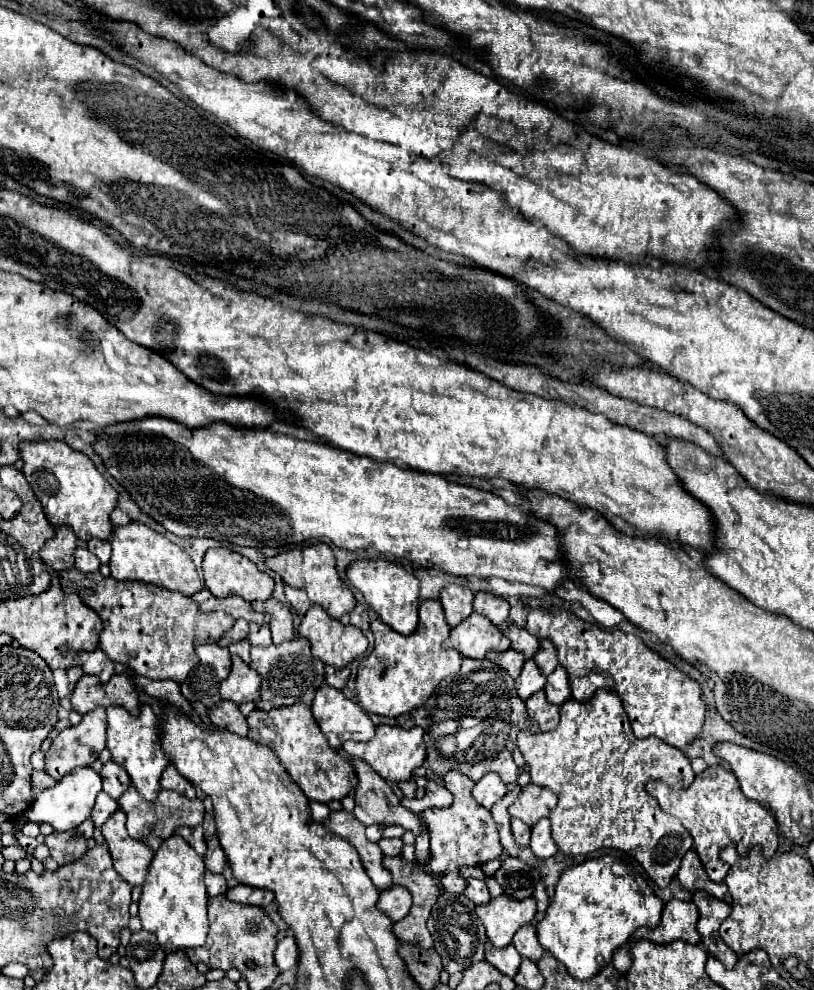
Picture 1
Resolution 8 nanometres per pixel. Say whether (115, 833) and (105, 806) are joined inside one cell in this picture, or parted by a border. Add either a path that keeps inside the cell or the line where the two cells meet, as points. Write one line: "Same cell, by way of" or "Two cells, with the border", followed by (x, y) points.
Two cells, with the border (101, 829), (101, 827), (104, 825), (104, 822), (106, 822), (106, 820), (108, 820), (108, 818), (117, 809), (119, 809)

